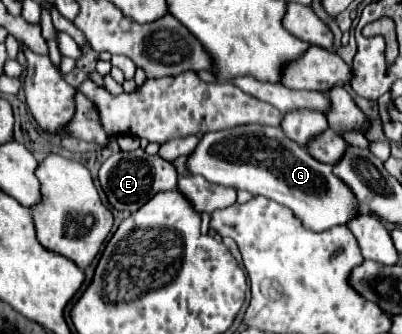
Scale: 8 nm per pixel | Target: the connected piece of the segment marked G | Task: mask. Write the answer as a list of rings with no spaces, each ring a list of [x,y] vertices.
[[[254,123],[206,133],[186,157],[186,171],[222,187],[264,195],[288,207],[302,227],[310,231],[346,225],[360,215],[360,203],[354,191],[332,173],[332,165],[316,161],[306,149],[294,145],[280,127]]]

